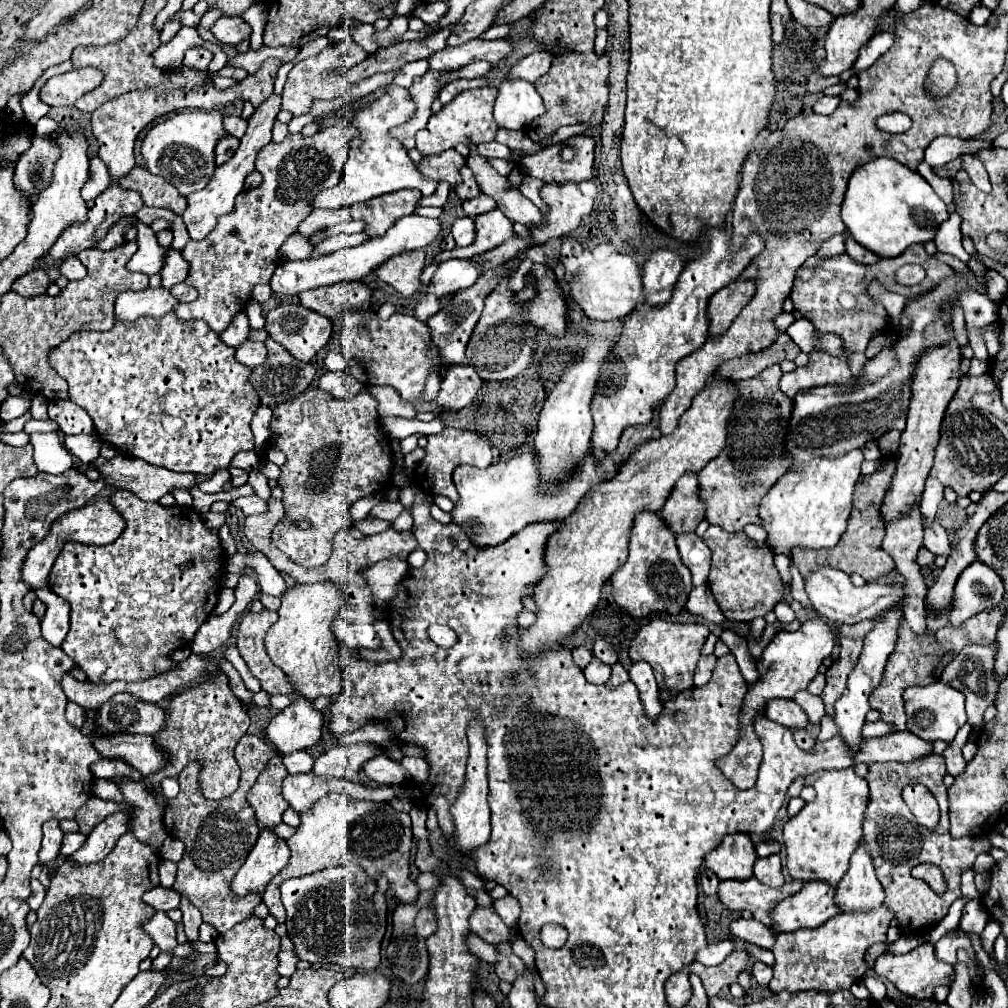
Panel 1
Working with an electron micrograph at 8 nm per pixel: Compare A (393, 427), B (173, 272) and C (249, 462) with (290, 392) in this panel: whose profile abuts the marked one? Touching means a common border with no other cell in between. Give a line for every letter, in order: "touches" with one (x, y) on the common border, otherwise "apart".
A: apart
B: apart
C: apart

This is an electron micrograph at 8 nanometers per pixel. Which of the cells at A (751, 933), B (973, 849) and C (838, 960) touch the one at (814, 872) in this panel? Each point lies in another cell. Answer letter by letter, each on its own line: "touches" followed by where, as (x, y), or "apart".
A: apart
B: touches (866, 808)
C: apart

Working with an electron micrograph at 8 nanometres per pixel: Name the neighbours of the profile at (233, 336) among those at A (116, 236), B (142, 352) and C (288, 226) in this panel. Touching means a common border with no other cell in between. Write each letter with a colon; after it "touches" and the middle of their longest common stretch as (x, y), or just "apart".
A: apart
B: touches (224, 342)
C: touches (231, 321)

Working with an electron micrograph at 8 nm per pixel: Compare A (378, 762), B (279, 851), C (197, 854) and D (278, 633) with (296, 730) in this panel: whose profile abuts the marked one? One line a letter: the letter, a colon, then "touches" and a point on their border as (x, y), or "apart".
A: apart
B: apart
C: touches (272, 745)
D: touches (304, 697)

